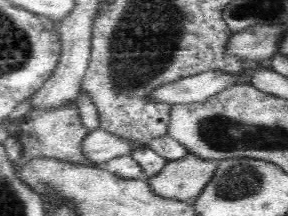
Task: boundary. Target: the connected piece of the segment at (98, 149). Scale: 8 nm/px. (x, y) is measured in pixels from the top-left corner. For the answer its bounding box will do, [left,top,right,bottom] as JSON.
[81,128,147,166]

